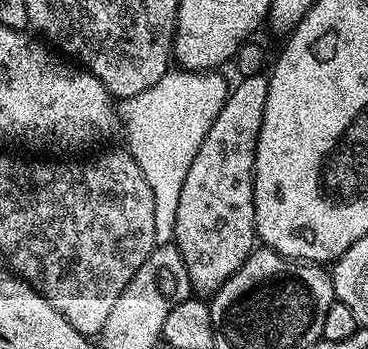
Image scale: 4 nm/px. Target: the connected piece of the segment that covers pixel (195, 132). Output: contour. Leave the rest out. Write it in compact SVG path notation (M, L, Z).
M181 67L167 71L148 91L127 97L120 105L120 129L126 132L126 145L131 157L136 159L148 187L152 187L156 207L155 246L174 240L176 231L176 207L180 207L180 187L184 187L184 175L196 159L196 151L208 135L208 127L220 115L228 96L228 84L218 71L194 73Z

